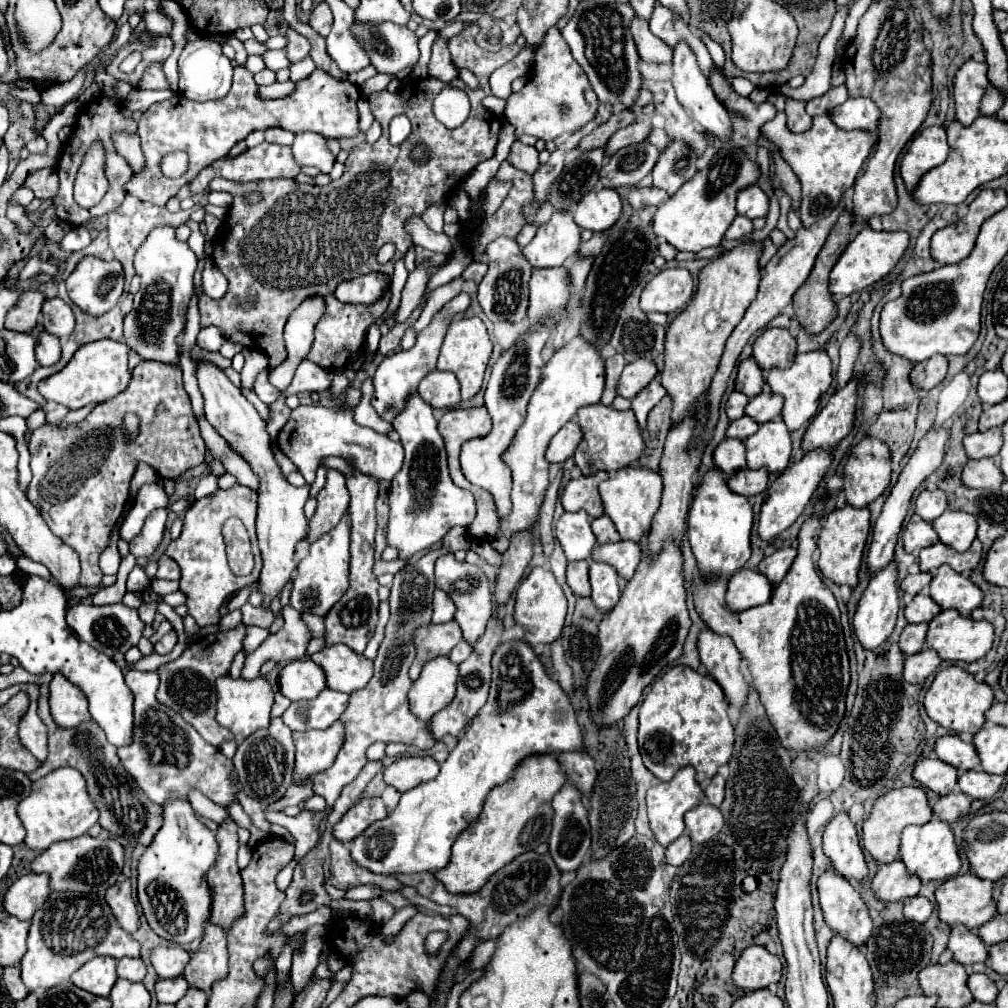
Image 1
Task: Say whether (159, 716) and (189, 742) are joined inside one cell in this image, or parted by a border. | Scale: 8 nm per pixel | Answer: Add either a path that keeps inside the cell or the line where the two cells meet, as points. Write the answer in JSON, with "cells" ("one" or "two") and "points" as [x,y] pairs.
{"cells":"one","points":[[174,728]]}

